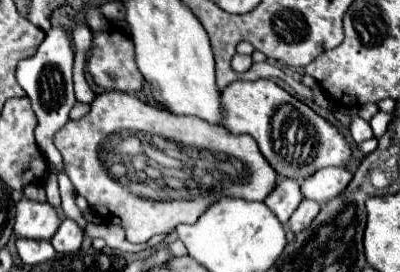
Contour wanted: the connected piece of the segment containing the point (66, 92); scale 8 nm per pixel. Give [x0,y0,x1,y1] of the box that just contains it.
[18,26,86,231]

